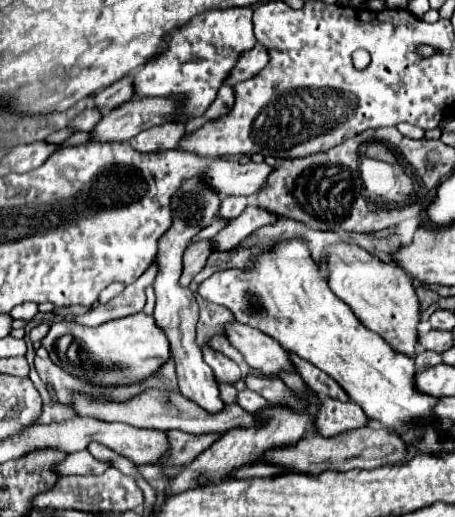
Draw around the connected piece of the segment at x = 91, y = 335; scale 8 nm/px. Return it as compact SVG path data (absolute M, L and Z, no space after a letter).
M143 312L115 322L105 322L95 328L81 326L77 322L53 322L43 336L41 346L49 352L49 358L63 370L87 378L97 384L129 384L139 382L157 372L169 358L169 340L155 320Z

